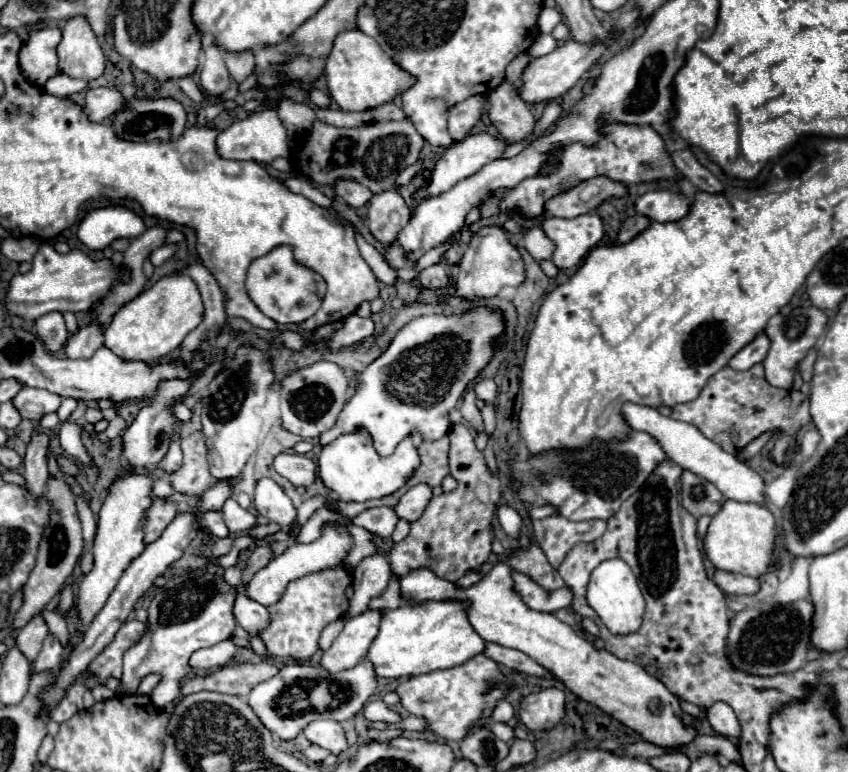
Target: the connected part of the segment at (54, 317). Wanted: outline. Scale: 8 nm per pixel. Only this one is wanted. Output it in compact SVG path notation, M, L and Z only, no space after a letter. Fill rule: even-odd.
M58 311L46 313L46 315L38 317L36 319L36 329L38 329L38 337L44 341L44 347L50 353L62 349L64 343L66 343L66 339L68 339L64 317Z

